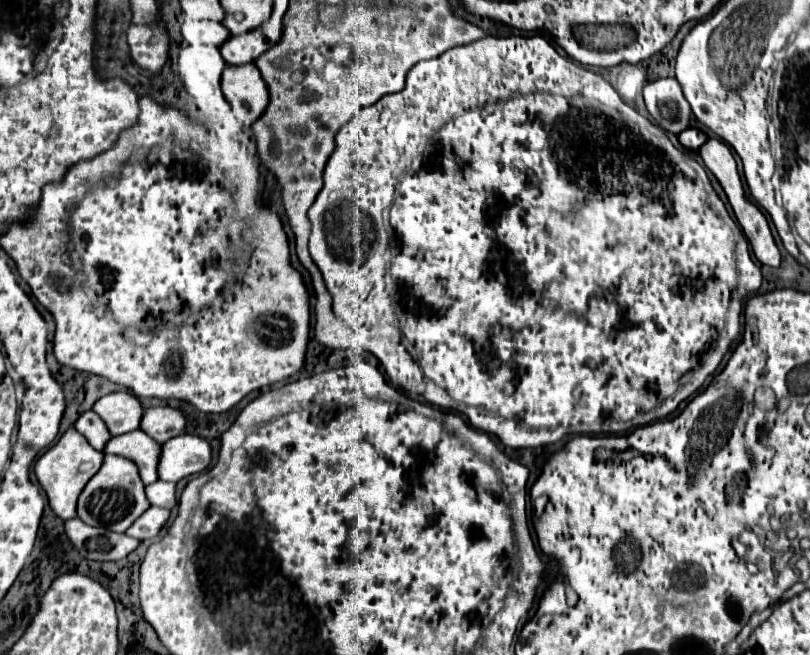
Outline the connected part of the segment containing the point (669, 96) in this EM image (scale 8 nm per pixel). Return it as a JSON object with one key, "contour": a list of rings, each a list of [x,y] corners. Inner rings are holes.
{"contour":[[[660,78],[644,86],[644,100],[654,122],[672,134],[690,126],[690,104],[686,102],[676,78]]]}

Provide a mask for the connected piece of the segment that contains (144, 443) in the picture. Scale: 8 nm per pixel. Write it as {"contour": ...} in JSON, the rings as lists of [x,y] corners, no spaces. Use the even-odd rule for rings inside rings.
{"contour":[[[142,430],[110,438],[104,450],[104,454],[118,454],[134,460],[144,484],[152,484],[158,480],[158,452],[162,452],[162,446]]]}

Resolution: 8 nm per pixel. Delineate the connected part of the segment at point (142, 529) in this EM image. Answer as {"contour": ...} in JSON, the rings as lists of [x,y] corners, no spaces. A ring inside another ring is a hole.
{"contour":[[[152,506],[126,530],[126,534],[132,538],[138,538],[138,540],[156,538],[160,534],[160,530],[164,528],[164,524],[168,522],[168,518],[170,518],[170,510]]]}

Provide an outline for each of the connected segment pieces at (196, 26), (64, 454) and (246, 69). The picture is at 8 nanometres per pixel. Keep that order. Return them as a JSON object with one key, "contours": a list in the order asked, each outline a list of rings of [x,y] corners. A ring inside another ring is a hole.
{"contours":[[[[186,22],[182,26],[182,34],[186,38],[186,42],[200,42],[200,44],[210,44],[220,48],[228,38],[230,32],[226,32],[226,28],[218,22]]],[[[68,428],[66,434],[62,434],[62,438],[58,440],[58,444],[54,444],[34,466],[34,472],[38,476],[40,486],[44,488],[46,496],[48,496],[48,504],[50,508],[62,518],[62,520],[70,520],[76,518],[76,502],[78,496],[82,492],[82,488],[88,484],[88,480],[100,470],[104,460],[104,454],[94,450],[88,440],[76,430],[76,428]]],[[[254,64],[228,66],[222,74],[222,92],[246,128],[252,128],[268,106],[268,86]]]]}

